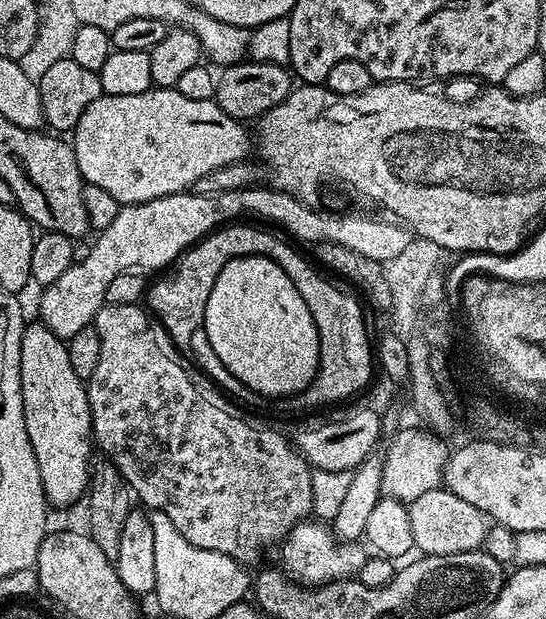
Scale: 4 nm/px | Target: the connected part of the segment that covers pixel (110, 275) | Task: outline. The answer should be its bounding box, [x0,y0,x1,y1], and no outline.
[40,184,411,340]

